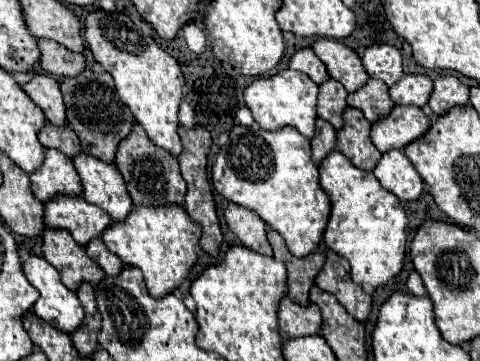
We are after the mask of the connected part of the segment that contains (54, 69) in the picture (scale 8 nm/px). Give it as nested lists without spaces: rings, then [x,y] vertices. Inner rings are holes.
[[[38,38],[38,50],[40,50],[40,68],[52,76],[76,76],[78,72],[82,72],[82,68],[86,68],[86,60],[80,52],[72,52],[66,46],[54,42],[54,40],[46,40],[46,38]]]

